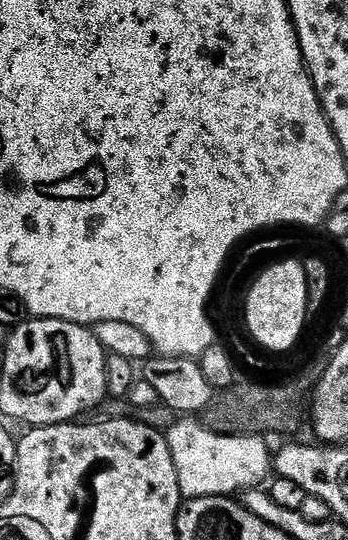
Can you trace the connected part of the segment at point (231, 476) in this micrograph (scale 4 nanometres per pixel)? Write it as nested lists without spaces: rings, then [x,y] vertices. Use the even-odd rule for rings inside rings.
[[[198,420],[175,421],[170,429],[165,431],[165,435],[168,448],[172,452],[172,460],[176,464],[176,476],[183,499],[234,496],[239,492],[261,487],[267,481],[266,473],[271,473],[272,450],[266,447],[265,437],[217,434]]]

